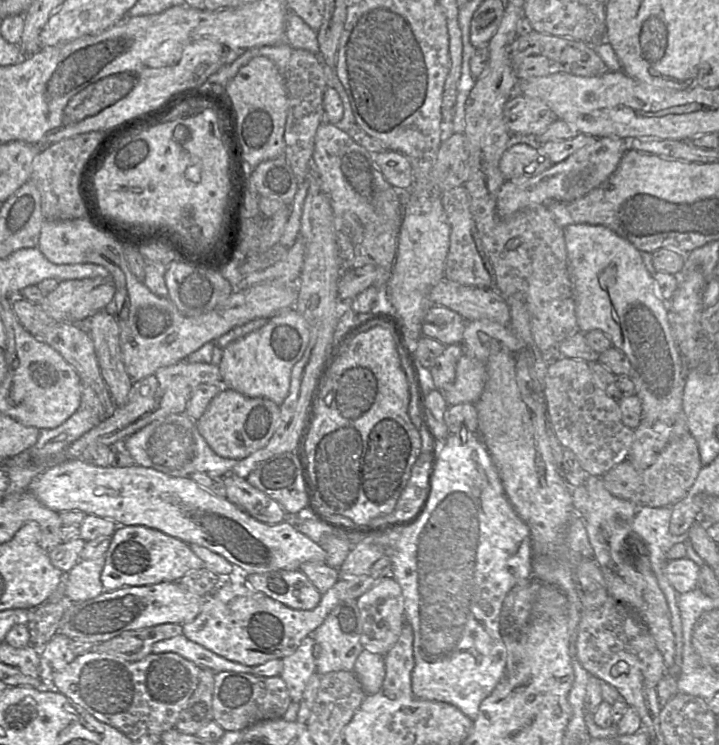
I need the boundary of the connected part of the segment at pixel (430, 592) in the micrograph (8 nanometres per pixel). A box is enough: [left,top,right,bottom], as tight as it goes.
[351,428,533,721]

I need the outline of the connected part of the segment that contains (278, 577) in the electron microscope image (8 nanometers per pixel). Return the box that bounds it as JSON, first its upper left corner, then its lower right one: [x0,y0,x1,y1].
[246,570,321,610]

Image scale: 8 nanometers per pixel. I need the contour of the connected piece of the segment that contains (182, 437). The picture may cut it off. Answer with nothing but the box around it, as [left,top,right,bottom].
[121,413,238,477]

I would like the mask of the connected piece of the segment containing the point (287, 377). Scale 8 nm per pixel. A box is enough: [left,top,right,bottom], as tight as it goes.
[221,308,309,406]

